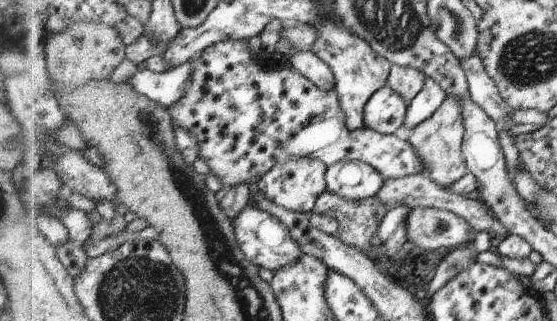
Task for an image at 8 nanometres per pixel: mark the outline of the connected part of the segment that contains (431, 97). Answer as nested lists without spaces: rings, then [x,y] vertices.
[[[426,77],[423,89],[419,90],[418,96],[408,104],[405,128],[411,131],[417,124],[431,118],[445,97],[446,92],[441,88],[441,85],[433,78]]]

